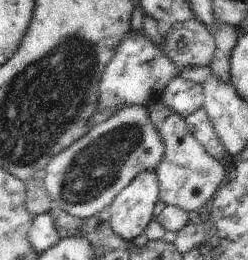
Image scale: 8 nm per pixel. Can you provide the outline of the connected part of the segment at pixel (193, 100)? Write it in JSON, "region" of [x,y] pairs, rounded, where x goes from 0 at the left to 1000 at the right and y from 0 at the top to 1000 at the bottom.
{"region":[[[738,292],[698,304],[657,369],[657,396],[706,435],[758,458],[823,412],[831,338],[823,319],[794,319]]]}

